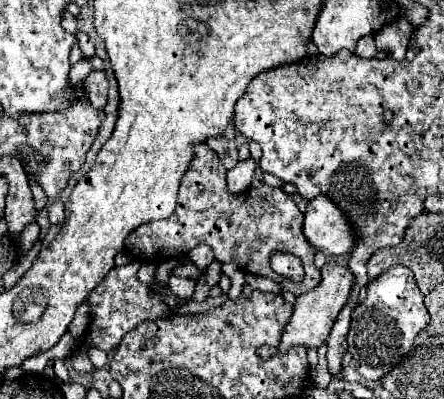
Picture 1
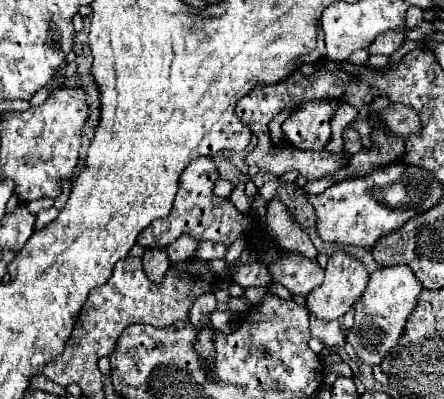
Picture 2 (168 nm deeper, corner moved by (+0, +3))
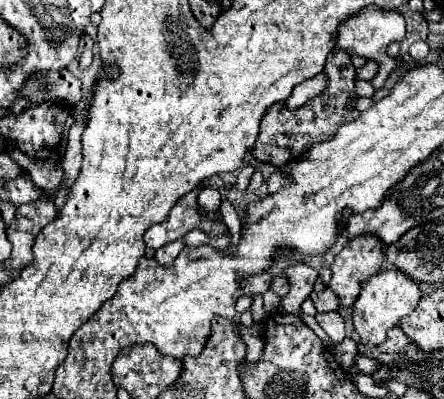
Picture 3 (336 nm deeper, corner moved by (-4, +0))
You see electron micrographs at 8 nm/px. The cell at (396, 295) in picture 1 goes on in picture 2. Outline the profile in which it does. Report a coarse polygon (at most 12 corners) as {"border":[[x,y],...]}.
{"border":[[380,267],[354,303],[346,341],[376,367],[404,335],[420,281]]}

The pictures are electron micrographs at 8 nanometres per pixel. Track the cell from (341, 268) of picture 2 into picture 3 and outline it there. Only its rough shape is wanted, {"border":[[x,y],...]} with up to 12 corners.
{"border":[[372,234],[346,244],[330,288],[352,306],[360,284],[380,272],[384,244]]}

